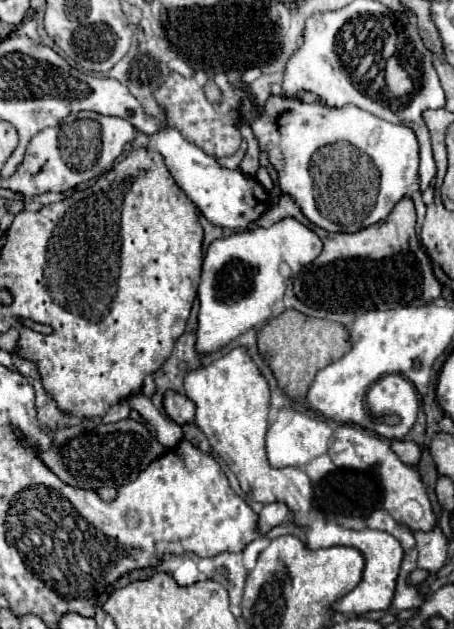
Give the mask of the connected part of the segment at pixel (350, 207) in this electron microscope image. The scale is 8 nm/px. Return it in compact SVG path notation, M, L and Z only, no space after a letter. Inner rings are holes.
M270 96L252 122L252 132L260 152L268 154L270 164L278 172L278 182L302 210L302 214L326 232L358 232L380 220L404 198L406 188L418 178L418 140L414 132L400 124L390 124L356 106L328 108L324 102L304 104L298 98ZM330 144L350 144L354 148L322 148Z

